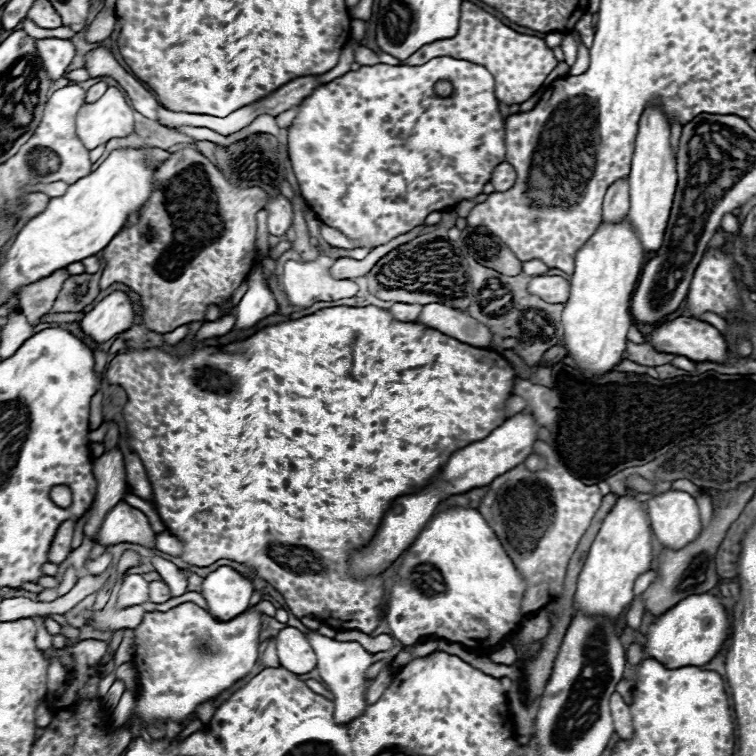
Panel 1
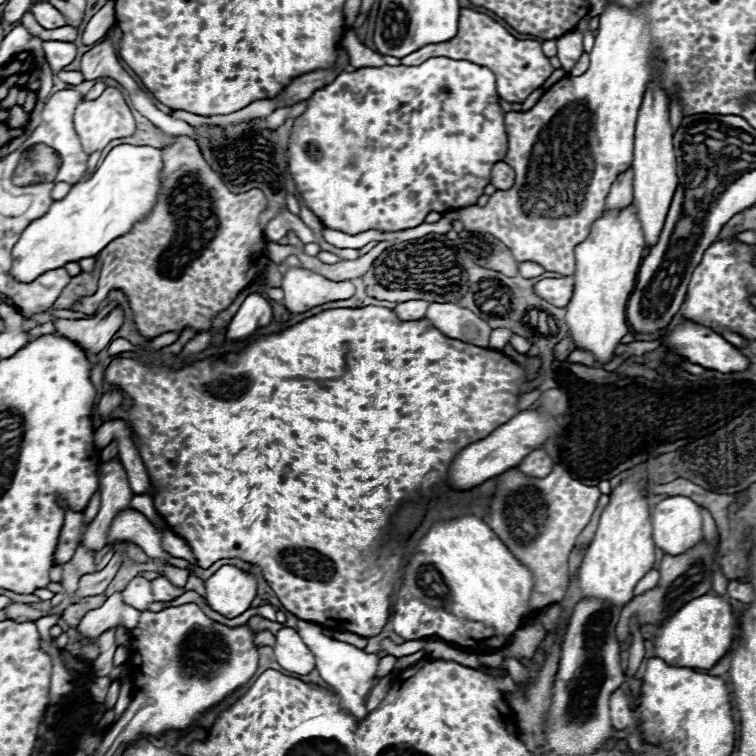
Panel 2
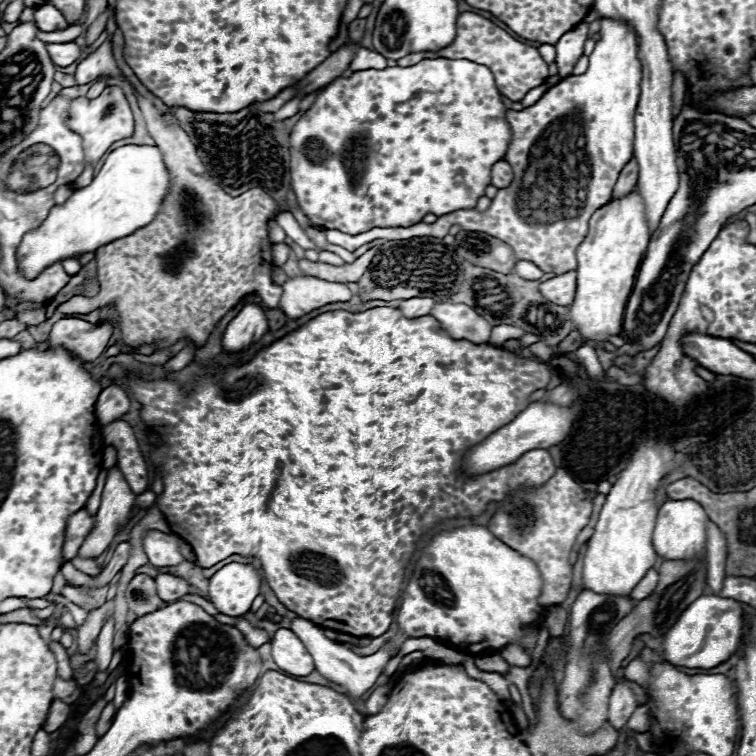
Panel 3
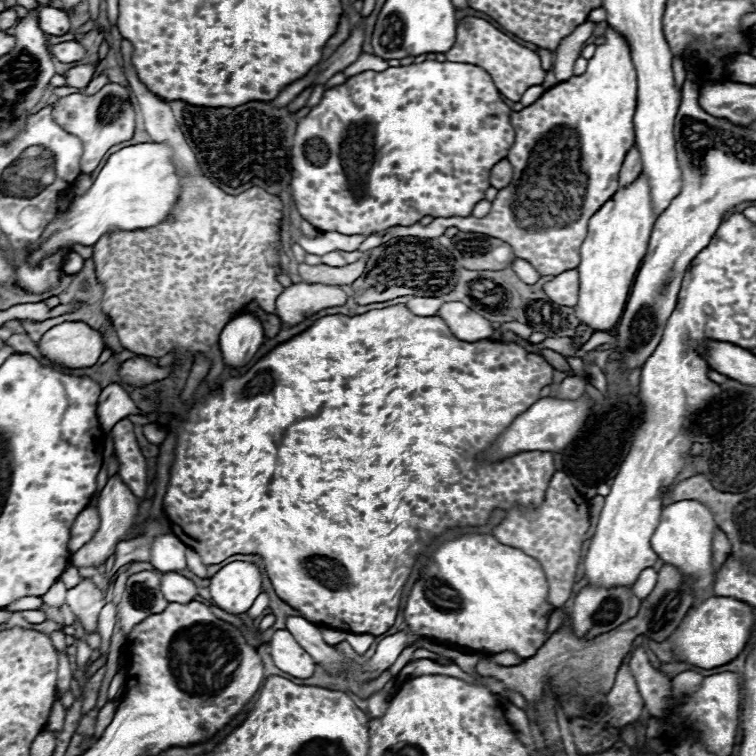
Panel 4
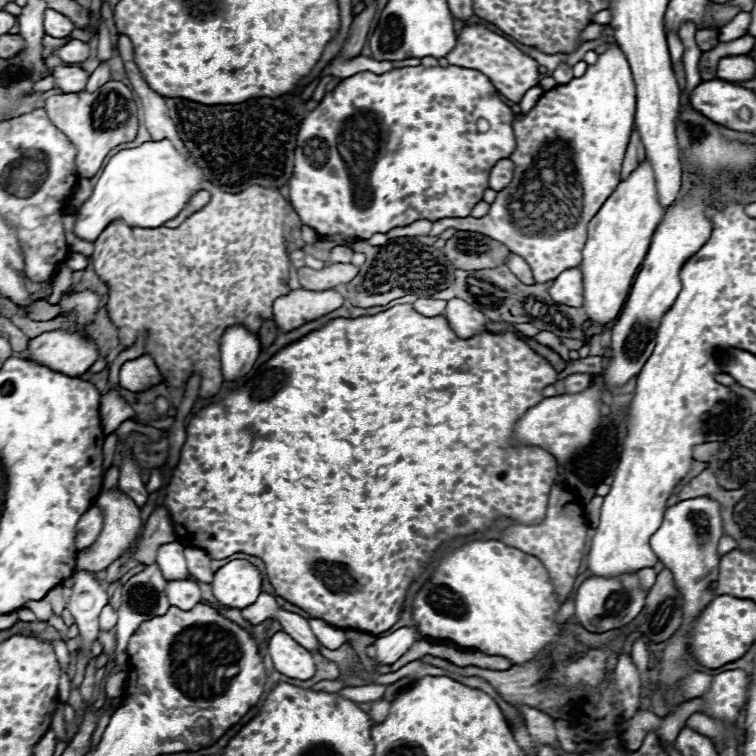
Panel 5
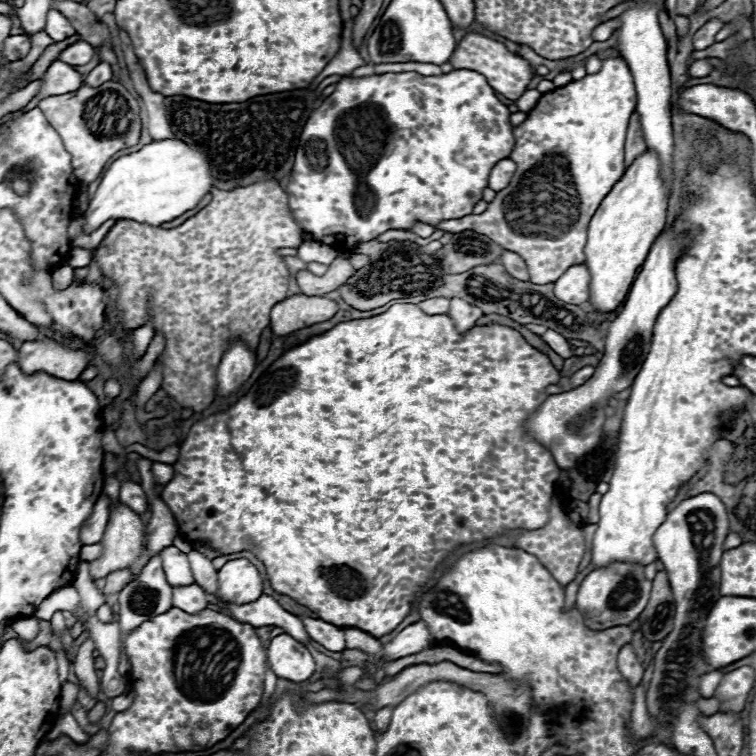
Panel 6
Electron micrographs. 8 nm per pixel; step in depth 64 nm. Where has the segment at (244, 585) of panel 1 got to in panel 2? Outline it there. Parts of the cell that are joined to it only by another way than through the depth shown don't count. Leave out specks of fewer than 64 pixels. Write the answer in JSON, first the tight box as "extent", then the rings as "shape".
{"extent":[206,566,256,618],"shape":[[[222,566],[206,580],[206,600],[226,618],[244,614],[256,596],[256,576],[236,566]]]}

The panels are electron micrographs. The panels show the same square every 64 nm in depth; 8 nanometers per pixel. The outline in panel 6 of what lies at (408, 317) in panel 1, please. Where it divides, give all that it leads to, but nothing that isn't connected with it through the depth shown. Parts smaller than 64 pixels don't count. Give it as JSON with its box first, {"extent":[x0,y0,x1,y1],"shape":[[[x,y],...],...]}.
{"extent":[418,298,450,314],"shape":[[[430,298],[418,304],[426,314],[448,314],[450,310],[450,298]]]}

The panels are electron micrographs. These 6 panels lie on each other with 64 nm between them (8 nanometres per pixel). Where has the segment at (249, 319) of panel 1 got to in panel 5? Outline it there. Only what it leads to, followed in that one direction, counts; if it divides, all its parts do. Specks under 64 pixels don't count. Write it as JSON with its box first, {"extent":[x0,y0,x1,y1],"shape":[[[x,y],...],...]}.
{"extent":[222,326,260,384],"shape":[[[232,326],[222,336],[222,376],[224,382],[232,384],[244,378],[260,352],[258,336],[248,332],[244,326]]]}

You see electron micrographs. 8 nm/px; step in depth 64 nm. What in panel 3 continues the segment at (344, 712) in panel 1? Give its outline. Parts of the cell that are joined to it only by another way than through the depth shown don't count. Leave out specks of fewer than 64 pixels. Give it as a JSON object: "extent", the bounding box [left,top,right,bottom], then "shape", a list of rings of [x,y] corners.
{"extent":[290,618,398,700],"shape":[[[294,618],[292,624],[290,624],[290,630],[302,640],[302,644],[306,646],[306,650],[312,654],[314,664],[316,664],[316,670],[318,670],[324,678],[328,678],[330,682],[344,686],[344,688],[346,688],[346,696],[356,698],[356,700],[358,700],[368,688],[374,686],[374,682],[378,680],[378,676],[380,676],[380,672],[384,670],[386,662],[398,654],[398,646],[394,644],[394,640],[386,640],[384,646],[382,646],[378,652],[374,652],[372,656],[358,656],[358,654],[354,654],[352,650],[348,650],[344,644],[328,640],[328,638],[324,636],[324,630],[322,630],[318,624],[308,622],[308,620],[304,620],[304,618]]]}

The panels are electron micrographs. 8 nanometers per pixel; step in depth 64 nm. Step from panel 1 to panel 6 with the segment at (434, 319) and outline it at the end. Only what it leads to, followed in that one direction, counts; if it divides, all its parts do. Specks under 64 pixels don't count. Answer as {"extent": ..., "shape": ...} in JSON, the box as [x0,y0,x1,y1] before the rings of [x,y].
{"extent":[448,298,482,332],"shape":[[[454,298],[450,304],[448,316],[454,320],[454,324],[460,332],[466,332],[478,322],[478,318],[482,318],[482,310],[478,310],[478,306],[472,306],[470,302],[466,302],[462,298]]]}

